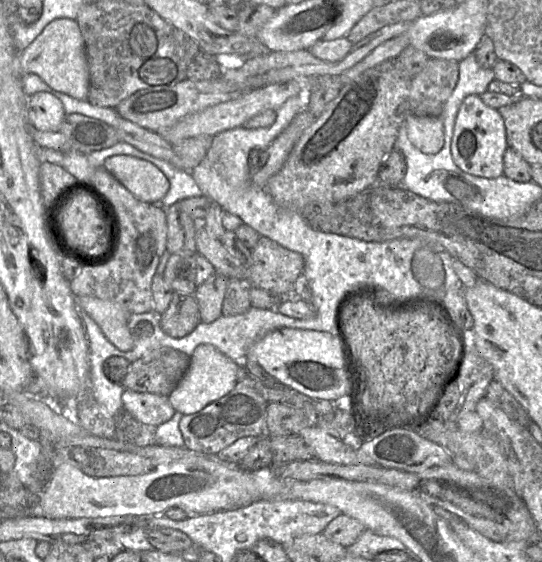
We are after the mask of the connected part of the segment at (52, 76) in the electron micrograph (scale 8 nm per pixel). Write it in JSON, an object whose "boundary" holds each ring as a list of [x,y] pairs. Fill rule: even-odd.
{"boundary":[[[59,18],[49,23],[40,35],[19,53],[19,72],[38,75],[50,88],[78,100],[87,100],[89,68],[85,44],[76,20]]]}

